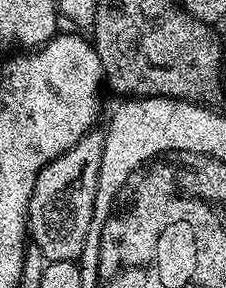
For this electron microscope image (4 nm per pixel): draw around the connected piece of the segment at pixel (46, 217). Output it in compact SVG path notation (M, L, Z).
M94 128L83 135L79 144L67 148L55 160L51 160L39 172L35 180L35 188L31 192L29 201L29 221L27 223L27 234L32 245L43 252L46 262L58 262L67 260L77 262L81 257L83 248L87 244L87 232L91 228L91 220L95 212L95 196L99 188L99 168L103 164L103 144L105 143L104 133Z

